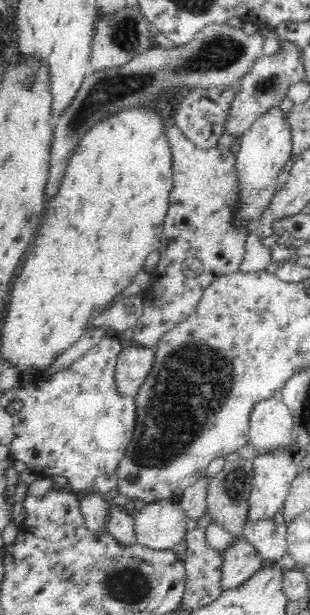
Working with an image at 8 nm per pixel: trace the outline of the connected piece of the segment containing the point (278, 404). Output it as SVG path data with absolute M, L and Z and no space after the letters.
M280 396L269 398L269 400L261 400L251 411L248 443L254 446L257 454L271 454L271 452L283 451L291 446L293 426L293 415Z

